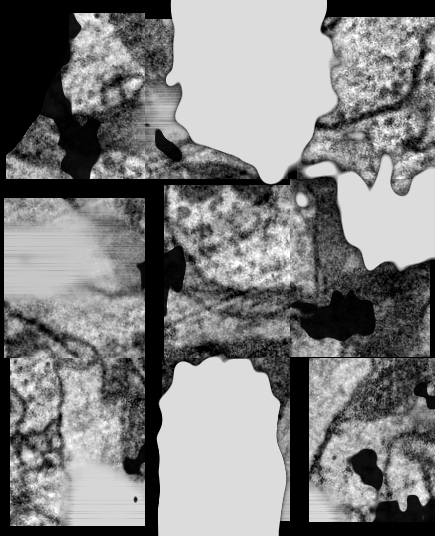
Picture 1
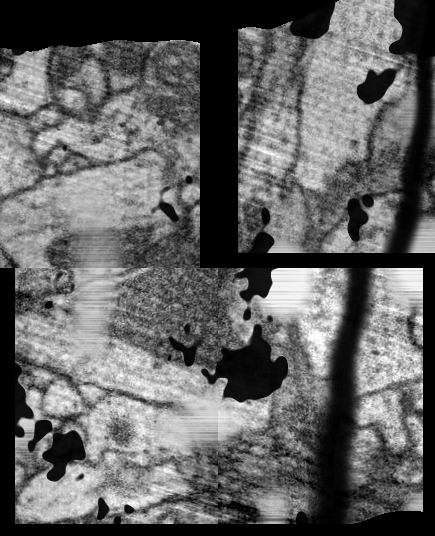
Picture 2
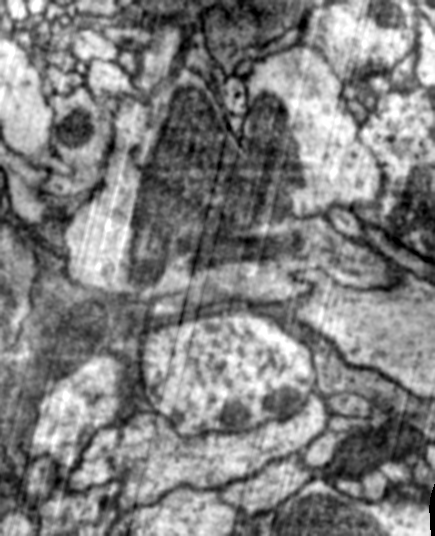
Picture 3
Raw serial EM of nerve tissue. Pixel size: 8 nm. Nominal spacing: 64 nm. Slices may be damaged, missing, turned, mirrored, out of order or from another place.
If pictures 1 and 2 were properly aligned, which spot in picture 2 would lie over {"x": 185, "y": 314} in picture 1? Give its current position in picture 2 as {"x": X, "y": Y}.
{"x": 277, "y": 233}

